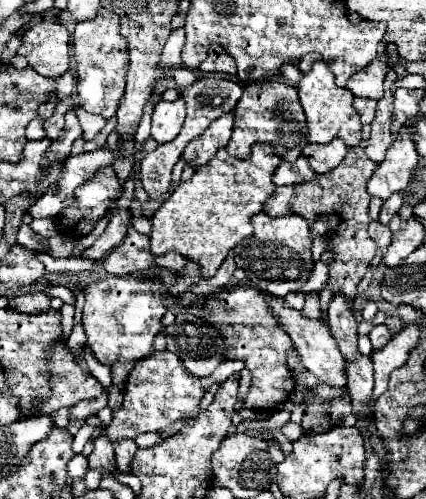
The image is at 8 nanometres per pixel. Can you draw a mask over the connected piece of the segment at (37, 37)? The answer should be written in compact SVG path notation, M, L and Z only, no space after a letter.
M40 21L24 33L18 53L28 59L30 67L36 73L56 79L68 71L68 31L64 25L60 25L56 21Z

